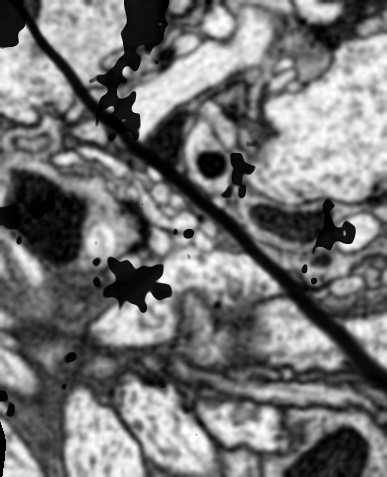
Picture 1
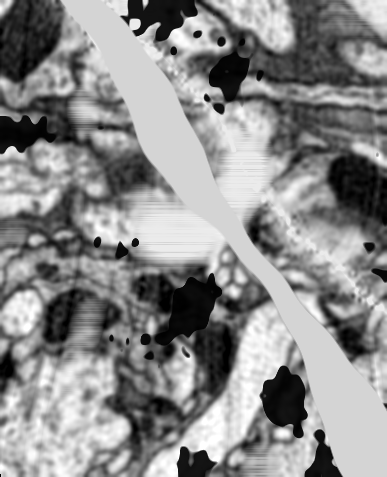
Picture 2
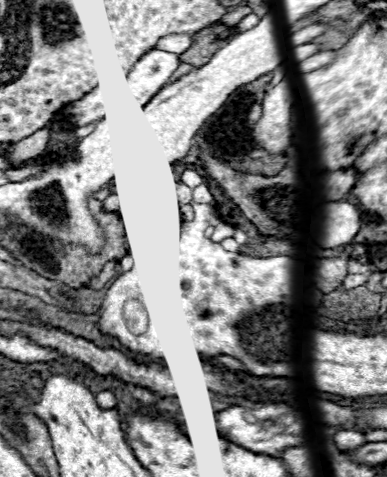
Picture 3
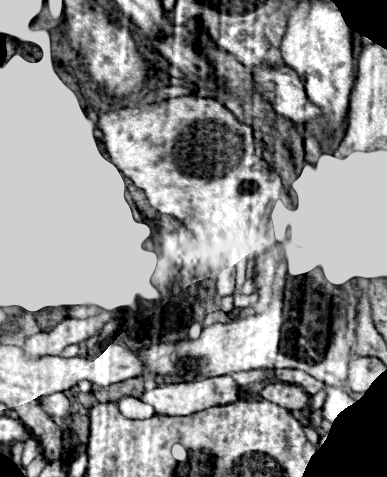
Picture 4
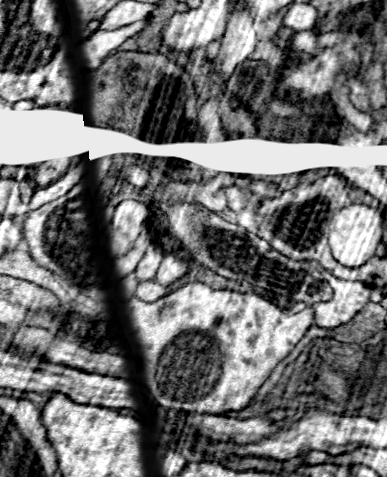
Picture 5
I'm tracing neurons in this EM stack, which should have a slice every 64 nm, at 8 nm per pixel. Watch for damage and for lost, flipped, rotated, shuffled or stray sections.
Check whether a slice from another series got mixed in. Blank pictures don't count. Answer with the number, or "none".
none

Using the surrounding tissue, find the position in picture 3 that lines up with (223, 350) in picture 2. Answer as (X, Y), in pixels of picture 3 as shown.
(216, 131)

